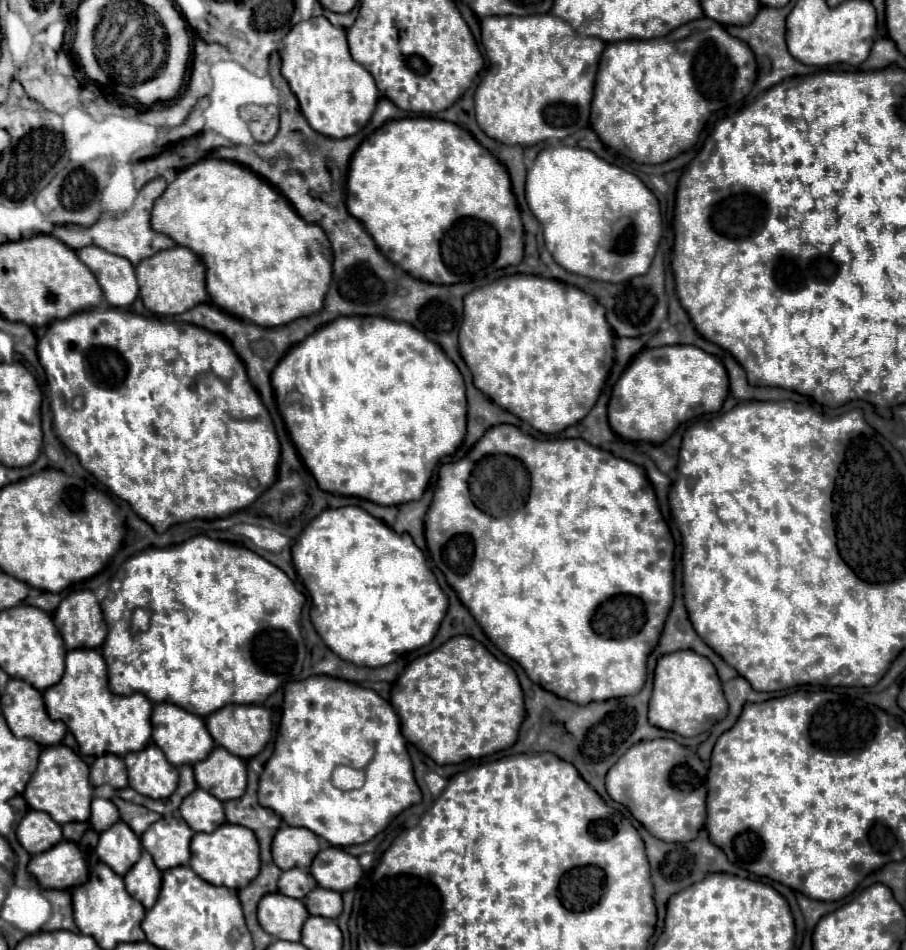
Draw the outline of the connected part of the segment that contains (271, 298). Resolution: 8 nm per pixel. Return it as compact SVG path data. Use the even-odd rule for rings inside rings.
M203 158L189 168L179 170L175 180L169 182L165 192L155 200L151 228L167 234L179 246L185 246L199 256L205 266L209 302L231 316L249 320L261 328L277 328L323 308L333 274L333 250L323 228L305 222L277 190L239 164Z

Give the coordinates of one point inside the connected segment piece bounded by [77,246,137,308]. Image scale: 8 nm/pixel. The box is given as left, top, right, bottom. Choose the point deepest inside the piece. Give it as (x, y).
(116, 277)

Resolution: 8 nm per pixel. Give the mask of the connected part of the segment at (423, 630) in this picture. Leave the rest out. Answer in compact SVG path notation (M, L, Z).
M359 506L323 510L305 526L291 548L291 556L313 600L311 622L317 634L339 658L357 666L385 666L403 652L429 644L447 612L447 596L427 568L423 552L409 536L397 536L385 522Z

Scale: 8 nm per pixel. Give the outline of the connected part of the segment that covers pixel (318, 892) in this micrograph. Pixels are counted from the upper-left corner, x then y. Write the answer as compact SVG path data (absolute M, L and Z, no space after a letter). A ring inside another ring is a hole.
M319 886L313 888L313 892L309 892L309 896L303 898L303 904L309 914L325 916L325 918L337 918L343 910L341 894L333 892L333 890L319 888Z

